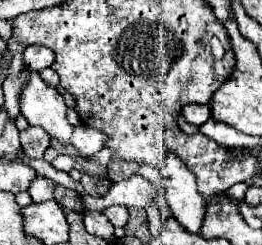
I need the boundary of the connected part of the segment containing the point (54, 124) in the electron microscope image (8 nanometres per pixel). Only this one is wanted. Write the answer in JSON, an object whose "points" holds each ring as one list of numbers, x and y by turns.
{"points":[[29,72,29,84,23,88,21,114,29,126,41,126,59,144,71,144,73,126,67,120,67,104,63,96,47,86,37,72]]}

